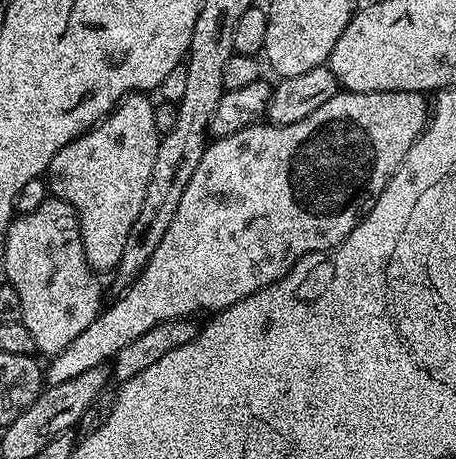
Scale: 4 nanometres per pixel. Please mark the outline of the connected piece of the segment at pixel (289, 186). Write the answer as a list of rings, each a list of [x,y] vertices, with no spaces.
[[[376,90],[375,92],[359,92],[358,94],[337,92],[334,93],[331,100],[327,100],[327,104],[319,104],[319,108],[315,108],[311,112],[311,116],[299,120],[299,124],[291,124],[290,126],[254,124],[226,138],[213,138],[206,145],[203,160],[199,160],[199,165],[195,167],[191,180],[187,180],[187,189],[183,192],[183,200],[179,200],[179,212],[175,212],[175,217],[171,220],[171,228],[167,228],[163,240],[159,240],[159,248],[155,248],[155,252],[143,268],[143,272],[131,285],[124,287],[120,291],[121,295],[110,306],[108,303],[102,309],[99,317],[91,320],[91,324],[87,324],[87,328],[83,328],[83,332],[79,332],[79,336],[75,336],[75,340],[71,340],[71,344],[67,344],[67,348],[63,348],[63,352],[52,355],[48,359],[49,366],[47,362],[43,370],[44,381],[48,385],[54,386],[55,384],[63,384],[65,380],[75,380],[75,376],[82,375],[90,368],[105,366],[126,344],[131,344],[131,340],[143,336],[143,332],[155,328],[160,322],[178,322],[180,318],[192,319],[197,316],[193,314],[199,313],[200,310],[209,310],[208,312],[226,310],[231,304],[239,304],[239,300],[259,292],[265,286],[270,286],[272,282],[277,282],[303,256],[328,252],[333,247],[338,246],[357,227],[357,223],[364,218],[366,210],[373,205],[373,201],[383,192],[383,188],[389,183],[391,176],[395,176],[398,164],[404,160],[407,152],[411,152],[411,144],[415,144],[415,140],[428,126],[431,106],[428,101],[425,103],[425,98],[426,95],[420,90],[415,92]]]

